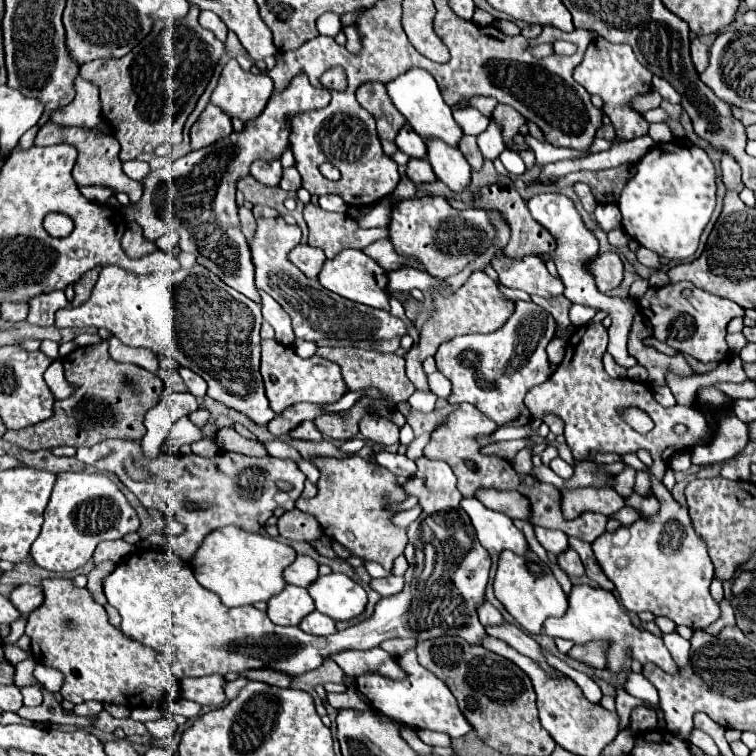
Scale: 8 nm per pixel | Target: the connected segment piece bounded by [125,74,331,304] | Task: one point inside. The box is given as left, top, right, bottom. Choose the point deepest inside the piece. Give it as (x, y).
(196, 199)

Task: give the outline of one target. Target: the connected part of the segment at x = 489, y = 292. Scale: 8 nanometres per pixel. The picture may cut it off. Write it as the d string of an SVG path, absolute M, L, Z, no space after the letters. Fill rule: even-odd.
M473 272L467 282L457 292L433 292L433 314L421 326L419 342L411 346L405 354L407 376L415 384L417 390L429 390L427 374L421 368L425 358L434 356L437 348L453 336L473 334L473 332L493 332L497 326L503 326L507 318L513 314L513 300L509 300L485 272Z

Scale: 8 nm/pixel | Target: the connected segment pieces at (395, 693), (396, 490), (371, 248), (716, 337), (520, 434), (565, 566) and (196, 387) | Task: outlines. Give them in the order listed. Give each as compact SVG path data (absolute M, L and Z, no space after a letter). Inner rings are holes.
M407 650L403 656L399 656L397 664L405 672L403 680L385 678L381 674L365 674L357 678L357 690L367 697L373 710L393 718L395 722L411 726L415 730L427 728L427 730L449 734L451 738L465 736L467 732L473 730L473 726L467 722L467 718L459 710L451 690L433 672L429 672L417 662L415 650Z
M361 456L313 458L313 464L321 472L321 478L317 480L317 496L311 500L295 500L295 508L313 514L323 532L349 548L353 556L379 562L385 570L391 570L395 558L401 556L407 546L407 530L391 522L391 506L407 500L395 474Z
M377 240L377 242L369 244L369 246L365 246L363 252L369 258L373 258L385 272L397 270L401 266L411 266L411 268L417 268L417 270L425 270L423 264L417 258L407 258L407 256L397 254L391 240Z
M691 282L667 284L663 288L649 288L641 298L637 298L639 312L651 322L653 336L681 354L689 354L699 362L725 360L729 356L729 348L725 342L727 324L735 316L745 316L745 310L727 300L713 294L707 294L695 288ZM683 290L691 290L691 296L683 296Z
M523 426L523 428L499 428L499 430L493 432L491 436L479 438L479 442L481 442L481 444L493 444L493 442L513 440L513 438L525 438L525 436L533 436L531 426Z
M567 548L565 552L561 552L557 556L557 560L559 560L559 566L561 566L561 570L565 574L569 574L569 576L583 576L585 574L581 558L579 558L579 554L573 548Z
M177 366L175 372L183 378L183 382L187 384L187 388L191 390L191 394L193 394L195 398L203 398L203 396L205 396L205 392L207 392L207 382L205 382L199 374L195 374L195 372L191 372L189 368L183 368L183 366Z

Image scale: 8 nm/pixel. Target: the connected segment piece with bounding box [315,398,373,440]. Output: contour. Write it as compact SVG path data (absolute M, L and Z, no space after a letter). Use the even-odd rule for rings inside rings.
M361 398L351 410L345 410L341 414L323 414L315 418L315 424L319 426L319 432L333 440L349 440L359 432L359 420L365 416L367 406L371 404L371 398Z

